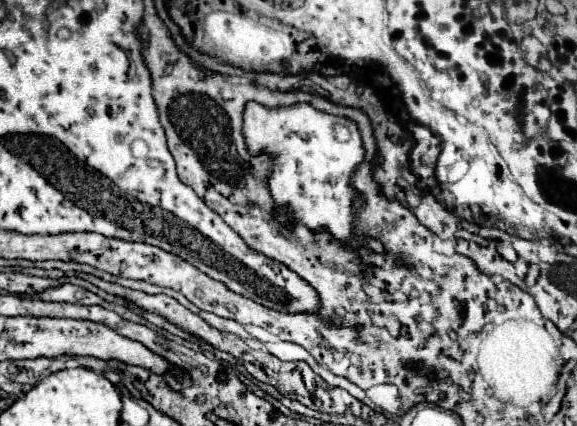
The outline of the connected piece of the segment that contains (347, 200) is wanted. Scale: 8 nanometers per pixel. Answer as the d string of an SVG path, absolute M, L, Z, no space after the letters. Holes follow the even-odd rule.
M256 102L246 104L244 112L244 138L252 154L260 152L270 152L274 160L274 172L270 176L270 192L274 202L284 208L288 206L294 218L302 224L306 224L312 230L328 230L332 238L344 242L346 246L354 248L360 244L360 234L354 232L354 214L352 214L352 202L356 198L356 190L350 186L350 176L356 168L356 164L362 162L364 158L364 148L362 140L358 134L358 128L354 122L338 116L330 116L326 112L314 110L310 104L294 104L288 108L264 108ZM336 126L346 126L350 132L350 138L346 142L336 140Z

